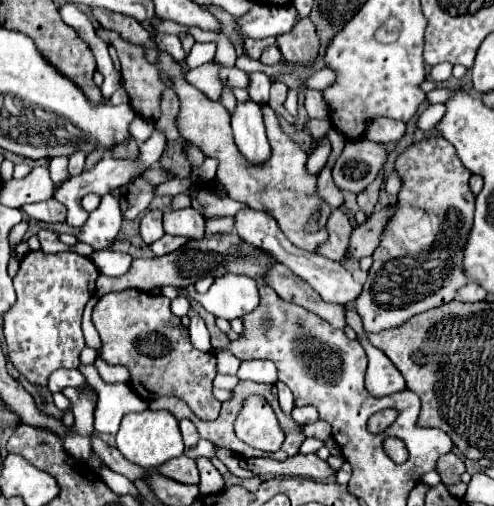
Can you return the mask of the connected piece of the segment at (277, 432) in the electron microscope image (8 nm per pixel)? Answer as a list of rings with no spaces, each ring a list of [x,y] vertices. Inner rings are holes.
[[[258,395],[246,399],[240,414],[236,416],[234,432],[248,446],[264,452],[276,452],[284,442],[284,432],[273,409]]]

